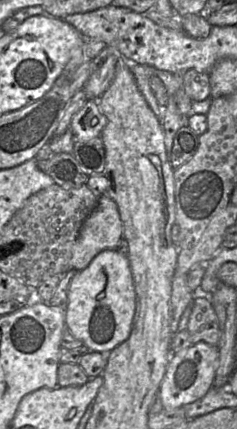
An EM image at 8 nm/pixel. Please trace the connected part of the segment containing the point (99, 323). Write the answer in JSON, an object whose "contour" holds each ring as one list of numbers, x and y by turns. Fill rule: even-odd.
{"contour":[[116,249,101,251,86,268,79,270,73,277,68,291,65,324,72,335,83,343,86,350,110,354,129,338,135,312,136,291,130,261,128,256]]}

